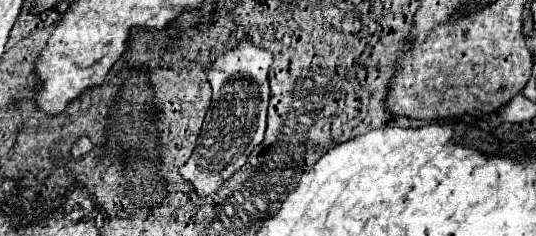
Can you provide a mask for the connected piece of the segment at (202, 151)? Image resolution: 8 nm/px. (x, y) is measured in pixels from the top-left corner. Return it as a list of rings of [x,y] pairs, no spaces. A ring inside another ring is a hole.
[[[241,40],[237,48],[219,56],[211,66],[207,80],[213,88],[213,100],[207,110],[203,130],[191,158],[181,166],[181,176],[189,180],[199,196],[215,192],[229,176],[233,176],[245,162],[251,150],[261,144],[265,132],[267,104],[269,104],[269,66],[273,54]]]

